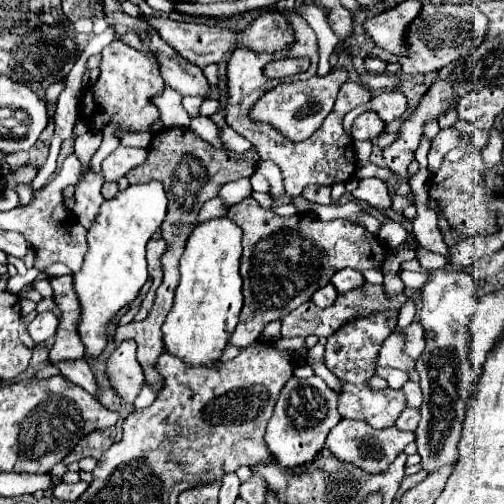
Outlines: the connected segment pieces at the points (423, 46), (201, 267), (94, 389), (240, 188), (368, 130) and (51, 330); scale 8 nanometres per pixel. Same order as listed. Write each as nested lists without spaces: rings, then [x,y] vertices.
[[[429,4],[429,6],[423,6],[421,14],[409,26],[409,32],[407,32],[409,58],[397,58],[393,54],[383,52],[379,46],[375,46],[373,56],[379,56],[387,62],[399,62],[403,72],[427,74],[475,50],[485,40],[487,26],[489,26],[489,20],[485,20],[485,14],[481,14],[475,4],[439,4],[439,6]]]
[[[211,218],[199,224],[187,240],[181,256],[181,282],[175,292],[175,304],[161,332],[167,352],[189,366],[215,368],[221,364],[221,354],[229,344],[243,306],[243,280],[239,274],[241,250],[241,228],[227,218]]]
[[[61,360],[61,362],[51,362],[51,364],[59,368],[63,378],[67,378],[69,382],[85,388],[89,394],[97,396],[97,392],[99,392],[97,378],[91,372],[89,364],[85,364],[85,360]]]
[[[239,180],[239,182],[229,182],[221,188],[219,198],[225,198],[225,204],[229,204],[229,208],[233,204],[237,204],[241,198],[247,198],[251,194],[251,184],[249,180]]]
[[[363,112],[351,126],[353,140],[373,140],[385,130],[385,122],[379,120],[377,112]]]
[[[41,312],[35,316],[35,320],[27,326],[29,336],[33,338],[35,344],[45,342],[47,338],[51,338],[55,334],[55,314],[53,312]]]

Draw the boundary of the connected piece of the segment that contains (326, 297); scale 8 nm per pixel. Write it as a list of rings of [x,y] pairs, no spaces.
[[[327,284],[323,288],[319,288],[313,296],[311,296],[311,302],[315,302],[319,308],[327,308],[335,302],[337,298],[337,290],[333,288],[333,284]]]

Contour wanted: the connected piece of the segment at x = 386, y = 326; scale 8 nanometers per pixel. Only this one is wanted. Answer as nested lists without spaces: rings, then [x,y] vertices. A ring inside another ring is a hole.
[[[383,310],[383,312],[371,314],[367,318],[357,316],[353,320],[345,322],[337,332],[333,332],[327,338],[325,364],[343,382],[343,388],[339,390],[339,402],[337,402],[337,410],[343,418],[363,420],[373,428],[391,428],[395,424],[395,420],[399,418],[399,414],[403,412],[405,395],[402,390],[391,388],[371,390],[367,386],[367,380],[375,374],[381,344],[395,330],[395,326],[397,326],[397,312]]]

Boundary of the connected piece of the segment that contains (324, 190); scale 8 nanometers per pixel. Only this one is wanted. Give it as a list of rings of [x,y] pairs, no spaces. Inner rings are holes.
[[[309,185],[303,190],[303,197],[313,203],[329,205],[331,203],[331,188],[330,186]]]

